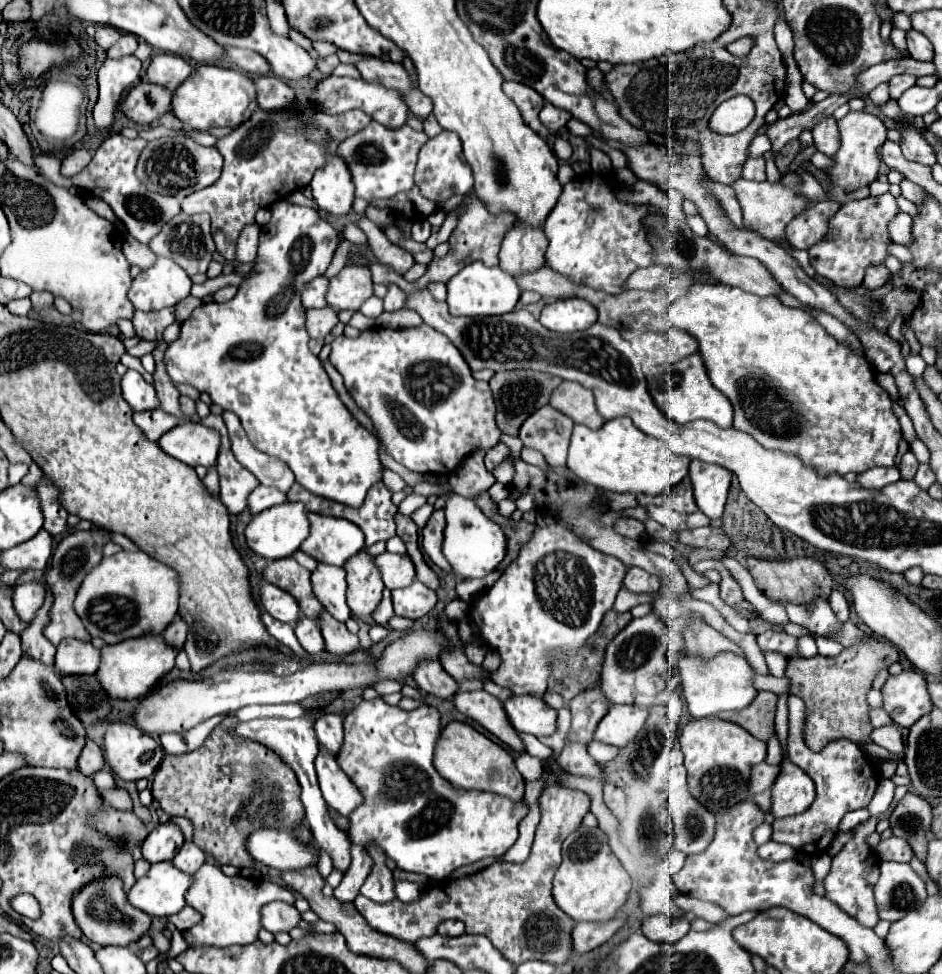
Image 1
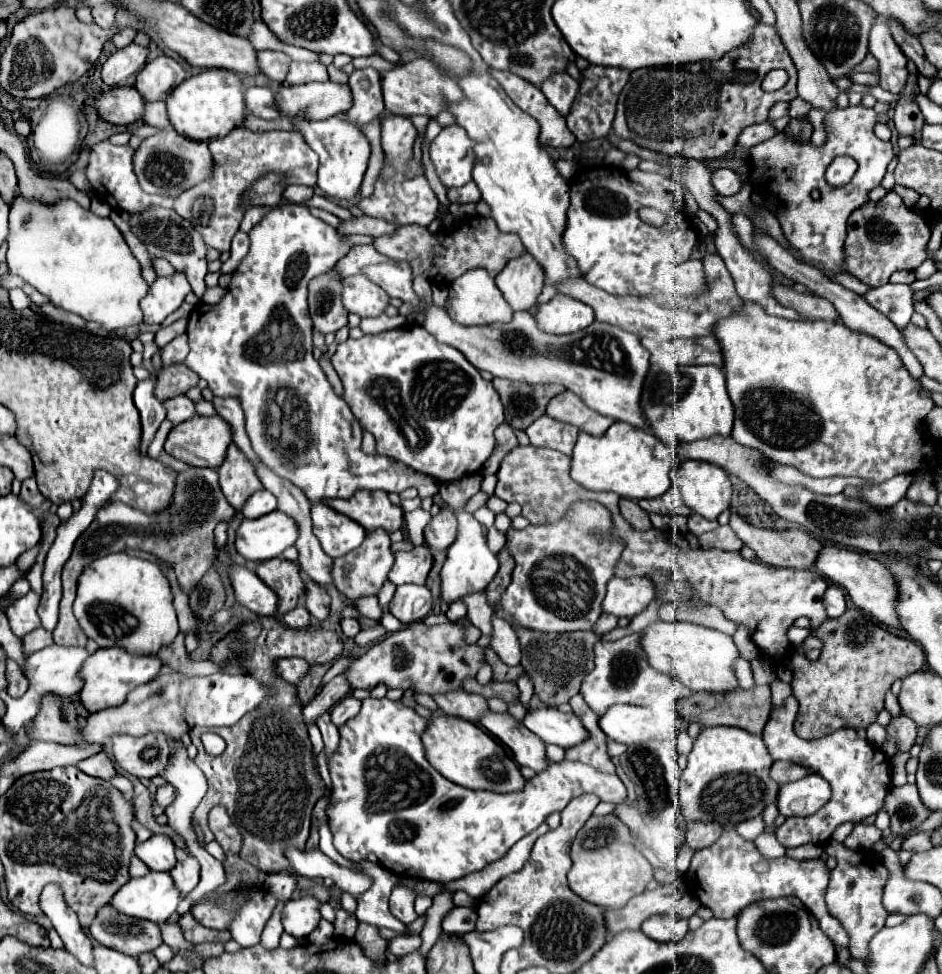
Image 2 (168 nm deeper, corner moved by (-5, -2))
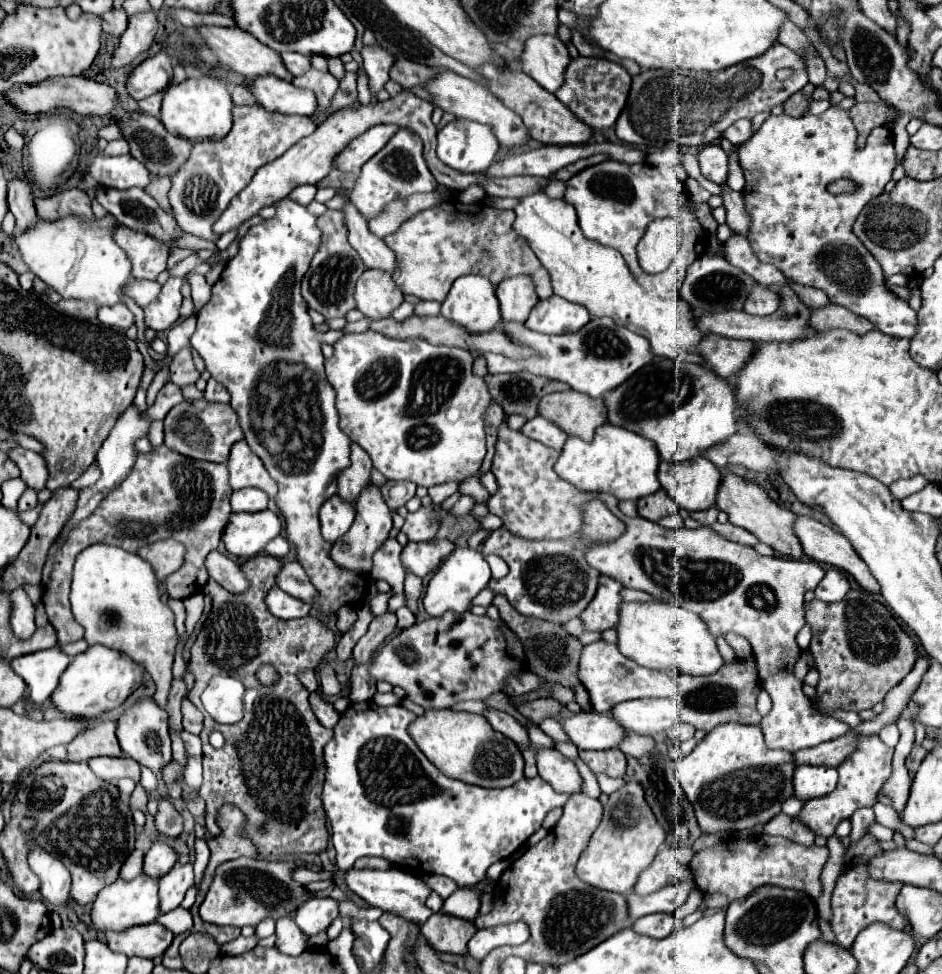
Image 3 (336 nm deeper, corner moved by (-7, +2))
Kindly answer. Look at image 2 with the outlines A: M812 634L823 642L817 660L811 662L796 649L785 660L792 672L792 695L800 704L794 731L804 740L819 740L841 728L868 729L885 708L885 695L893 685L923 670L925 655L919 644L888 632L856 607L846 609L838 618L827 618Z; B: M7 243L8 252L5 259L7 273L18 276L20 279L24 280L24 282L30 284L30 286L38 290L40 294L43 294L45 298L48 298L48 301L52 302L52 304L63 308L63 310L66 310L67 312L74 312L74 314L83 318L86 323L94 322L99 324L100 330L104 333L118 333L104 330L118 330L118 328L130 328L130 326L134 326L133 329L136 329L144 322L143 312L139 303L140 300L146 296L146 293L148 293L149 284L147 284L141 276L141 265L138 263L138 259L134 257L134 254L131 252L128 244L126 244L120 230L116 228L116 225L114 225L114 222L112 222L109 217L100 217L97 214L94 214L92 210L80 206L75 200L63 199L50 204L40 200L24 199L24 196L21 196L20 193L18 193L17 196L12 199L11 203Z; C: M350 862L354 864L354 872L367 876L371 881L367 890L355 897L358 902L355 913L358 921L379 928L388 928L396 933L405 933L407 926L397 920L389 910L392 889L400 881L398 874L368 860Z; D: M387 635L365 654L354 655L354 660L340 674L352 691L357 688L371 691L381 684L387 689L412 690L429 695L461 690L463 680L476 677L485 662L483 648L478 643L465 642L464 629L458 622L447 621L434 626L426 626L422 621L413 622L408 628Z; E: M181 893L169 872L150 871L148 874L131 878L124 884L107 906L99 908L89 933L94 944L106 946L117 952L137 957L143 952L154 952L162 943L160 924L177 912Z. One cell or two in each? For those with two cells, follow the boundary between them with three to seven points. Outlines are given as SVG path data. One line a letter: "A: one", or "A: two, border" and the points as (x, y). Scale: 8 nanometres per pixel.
A: one
B: one
C: one
D: one
E: two, border (109, 904), (125, 914), (151, 920), (159, 925)

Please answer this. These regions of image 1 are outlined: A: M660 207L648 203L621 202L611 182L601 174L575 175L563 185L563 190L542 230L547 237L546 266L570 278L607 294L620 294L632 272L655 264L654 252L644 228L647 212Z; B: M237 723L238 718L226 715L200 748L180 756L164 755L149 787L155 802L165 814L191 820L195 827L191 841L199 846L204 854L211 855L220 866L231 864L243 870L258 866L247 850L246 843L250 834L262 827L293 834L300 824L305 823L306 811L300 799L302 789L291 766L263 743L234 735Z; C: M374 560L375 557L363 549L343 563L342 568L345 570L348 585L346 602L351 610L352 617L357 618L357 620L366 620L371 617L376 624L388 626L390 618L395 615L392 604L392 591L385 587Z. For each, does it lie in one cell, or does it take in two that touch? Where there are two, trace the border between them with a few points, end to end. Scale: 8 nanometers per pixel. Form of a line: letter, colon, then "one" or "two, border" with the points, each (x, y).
A: one
B: one
C: two, border (385, 587), (382, 590), (380, 600), (370, 616)

